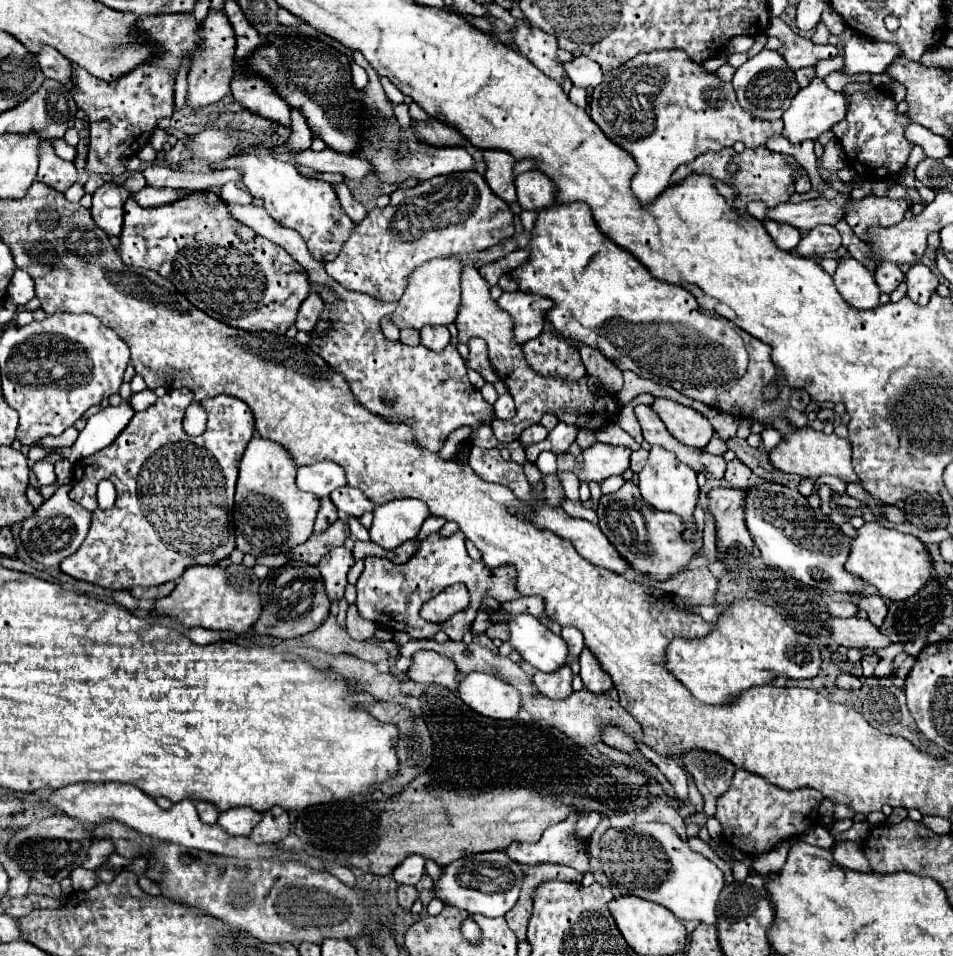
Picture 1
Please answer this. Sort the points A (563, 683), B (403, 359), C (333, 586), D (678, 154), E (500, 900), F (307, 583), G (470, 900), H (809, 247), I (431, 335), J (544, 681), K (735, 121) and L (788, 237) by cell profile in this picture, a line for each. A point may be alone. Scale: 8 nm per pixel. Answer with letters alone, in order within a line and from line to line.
A J
B
C
D K
E G
F
H
I
L

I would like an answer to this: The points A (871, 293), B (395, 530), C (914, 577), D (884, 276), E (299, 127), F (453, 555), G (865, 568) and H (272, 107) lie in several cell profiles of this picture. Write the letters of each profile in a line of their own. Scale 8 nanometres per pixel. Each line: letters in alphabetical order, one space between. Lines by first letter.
A
B
C G
D
E
F
H

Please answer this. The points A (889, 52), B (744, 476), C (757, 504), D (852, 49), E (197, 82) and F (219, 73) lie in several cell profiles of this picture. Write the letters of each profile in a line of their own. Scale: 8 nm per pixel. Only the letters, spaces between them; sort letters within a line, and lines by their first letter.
A D
B
C
E F

